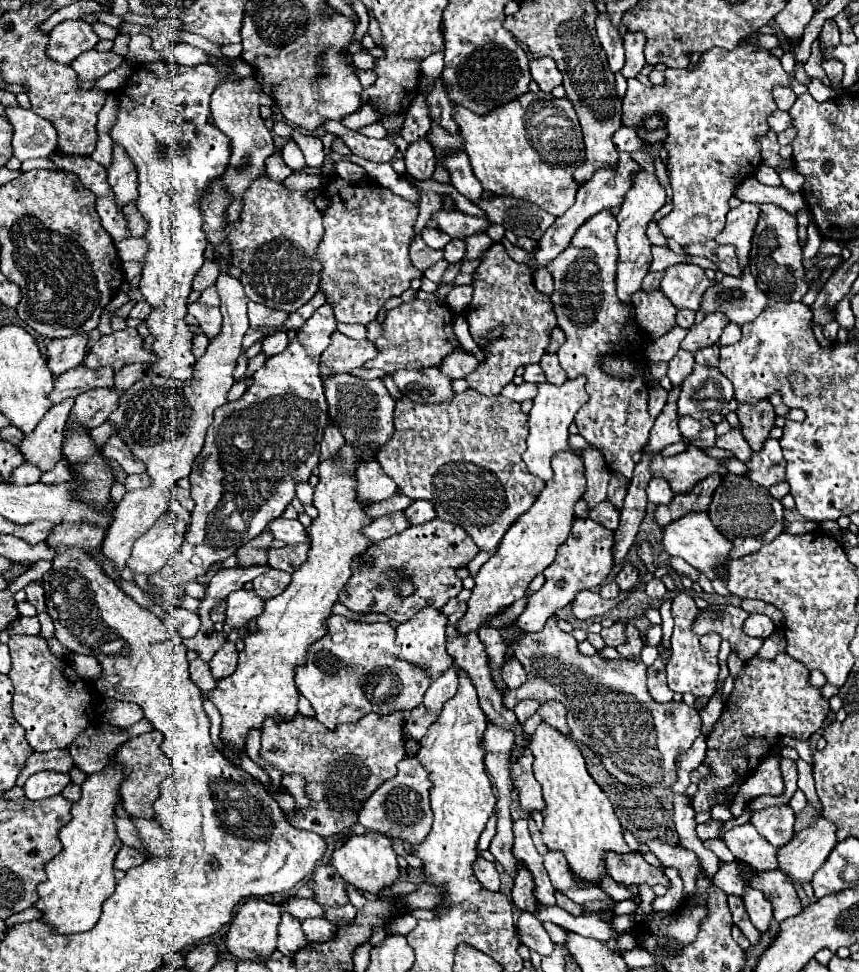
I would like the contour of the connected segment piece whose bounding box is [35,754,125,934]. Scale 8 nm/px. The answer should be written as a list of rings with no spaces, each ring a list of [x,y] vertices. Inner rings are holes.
[[[109,756],[109,764],[95,774],[89,774],[81,784],[83,796],[71,808],[71,822],[61,828],[61,852],[45,866],[49,878],[39,886],[39,902],[35,904],[45,912],[43,922],[55,926],[59,934],[87,932],[91,930],[99,916],[101,904],[113,894],[115,878],[113,878],[113,860],[121,850],[121,840],[117,838],[117,828],[113,826],[115,806],[121,802],[119,790],[125,780],[123,766],[115,758]]]

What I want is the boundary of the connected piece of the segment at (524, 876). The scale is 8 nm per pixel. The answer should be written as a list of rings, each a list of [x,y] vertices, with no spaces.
[[[519,864],[519,874],[515,878],[513,902],[525,912],[535,912],[537,908],[537,898],[533,894],[533,880],[529,876],[529,870],[525,870],[521,864]]]

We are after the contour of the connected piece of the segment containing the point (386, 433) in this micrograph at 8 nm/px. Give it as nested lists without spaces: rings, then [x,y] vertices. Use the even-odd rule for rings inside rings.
[[[333,372],[325,380],[325,396],[329,404],[329,416],[339,426],[347,442],[383,446],[393,436],[395,400],[383,386],[382,379],[363,380],[348,373]]]

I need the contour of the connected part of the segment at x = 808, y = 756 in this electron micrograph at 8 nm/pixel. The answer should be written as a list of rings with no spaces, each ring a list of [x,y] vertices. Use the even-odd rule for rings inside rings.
[[[784,736],[780,741],[778,746],[789,746],[793,749],[795,749],[800,758],[806,761],[808,764],[812,764],[813,760],[813,754],[810,750],[810,743],[809,741],[802,741],[802,740],[795,740],[792,738],[789,738],[787,736]]]

